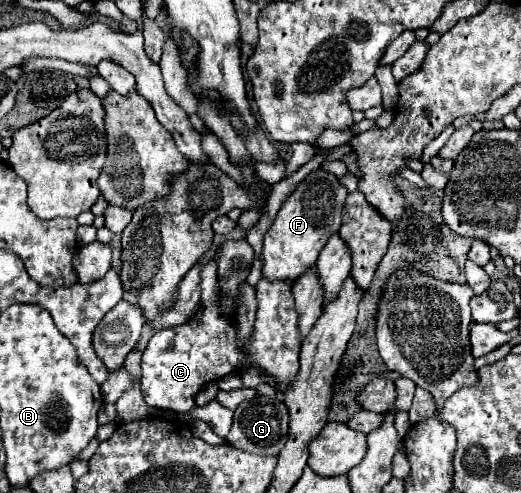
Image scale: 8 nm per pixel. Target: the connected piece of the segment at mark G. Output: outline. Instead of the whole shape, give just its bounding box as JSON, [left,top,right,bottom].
[226,396,288,456]

